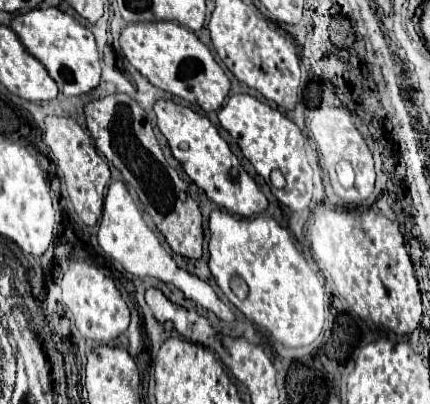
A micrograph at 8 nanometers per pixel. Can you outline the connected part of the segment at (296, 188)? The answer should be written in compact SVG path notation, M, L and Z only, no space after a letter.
M233 95L219 111L219 123L223 129L231 133L231 137L241 147L245 159L251 161L255 171L269 183L269 173L273 169L279 169L283 177L287 179L287 185L283 191L277 191L277 199L287 205L291 211L303 211L311 197L313 197L313 169L305 155L303 145L303 133L299 127L279 113L277 109L271 109L267 103L255 99L253 95Z

